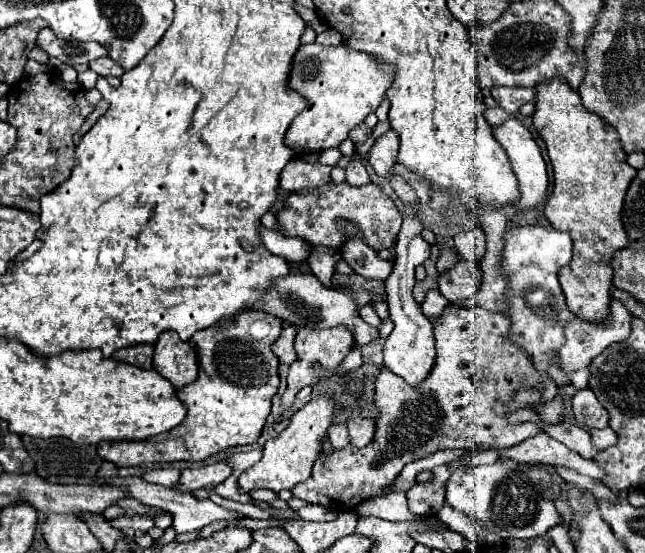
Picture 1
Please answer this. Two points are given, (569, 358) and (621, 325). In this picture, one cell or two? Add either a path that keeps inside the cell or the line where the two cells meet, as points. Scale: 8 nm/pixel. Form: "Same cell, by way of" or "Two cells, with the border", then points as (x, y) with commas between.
Same cell, by way of (574, 360), (607, 336)

